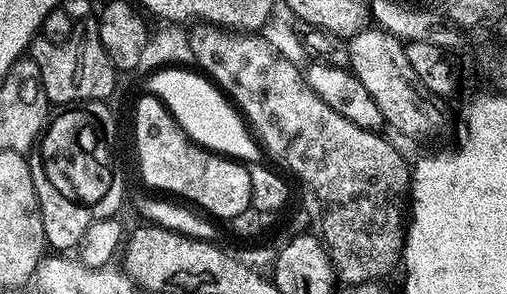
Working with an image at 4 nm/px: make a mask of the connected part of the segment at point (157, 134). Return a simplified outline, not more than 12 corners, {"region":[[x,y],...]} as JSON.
{"region":[[163,101],[135,104],[139,172],[223,222],[251,207],[248,165],[196,144]]}

